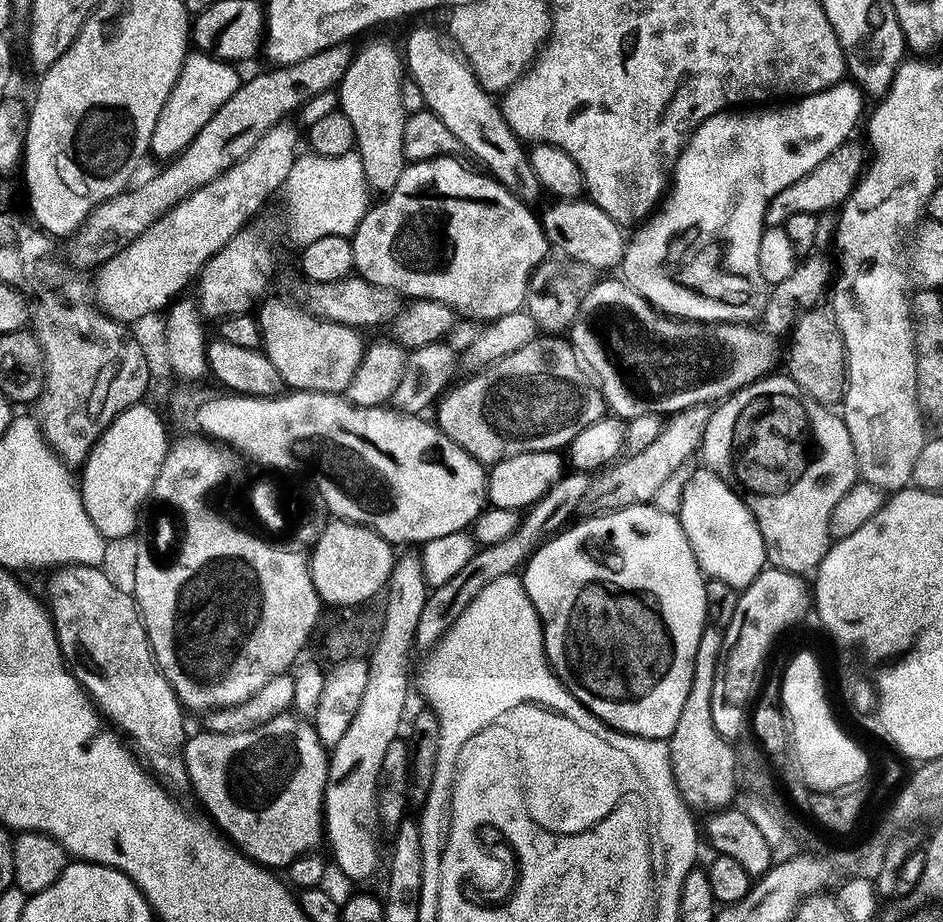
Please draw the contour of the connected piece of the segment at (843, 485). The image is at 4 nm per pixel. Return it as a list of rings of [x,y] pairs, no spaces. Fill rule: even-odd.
[[[818,401],[812,404],[812,412],[814,416],[824,418],[820,464],[806,474],[806,482],[802,482],[800,488],[794,488],[784,496],[758,500],[748,507],[760,527],[767,563],[793,574],[807,574],[819,568],[830,547],[830,510],[838,498],[842,498],[842,494],[846,494],[846,490],[850,490],[850,486],[858,480],[854,446],[850,442],[850,430],[846,430],[843,415]]]

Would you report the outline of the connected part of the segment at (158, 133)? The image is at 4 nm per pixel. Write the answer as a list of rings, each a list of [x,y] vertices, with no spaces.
[[[199,50],[189,51],[178,82],[154,128],[150,149],[153,157],[156,155],[161,162],[168,162],[190,146],[193,138],[210,122],[215,112],[239,90],[242,76],[232,68],[235,67],[229,61]]]

